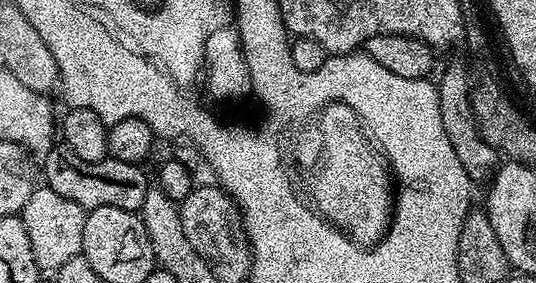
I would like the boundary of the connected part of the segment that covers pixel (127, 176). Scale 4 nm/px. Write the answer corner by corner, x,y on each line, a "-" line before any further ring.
54,146
43,153
43,183
54,194
62,194
62,198
70,198
70,202
78,202
85,210
100,206
116,206
122,210
139,213
142,202
146,198
150,181
141,165
107,159
102,162
82,162
78,154
74,154
63,146

